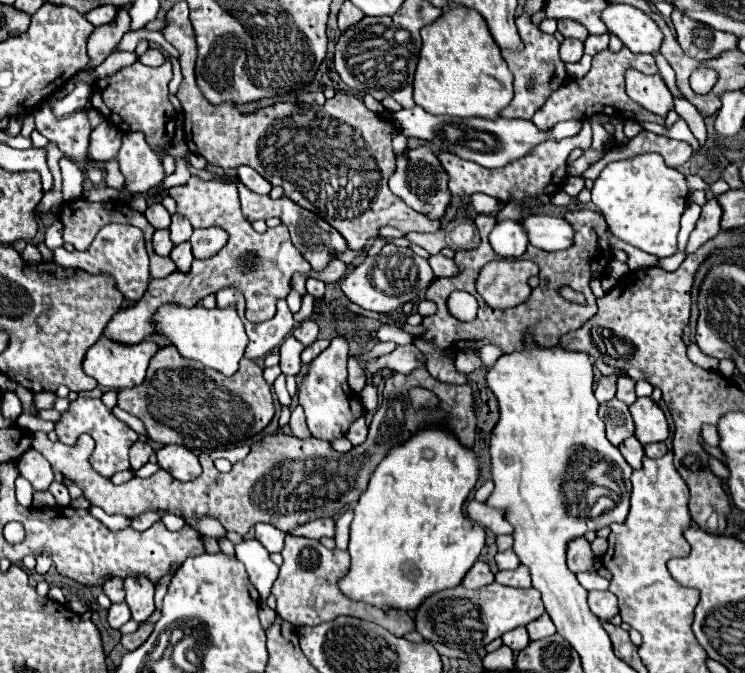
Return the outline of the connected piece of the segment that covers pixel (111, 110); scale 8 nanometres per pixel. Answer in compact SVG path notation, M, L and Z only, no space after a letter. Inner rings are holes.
M137 60L135 64L123 68L121 72L115 72L113 76L105 78L105 88L103 88L103 78L97 80L95 92L91 96L91 106L97 112L101 112L103 118L121 132L133 132L133 130L145 132L151 148L159 156L165 156L161 148L171 144L175 132L175 120L173 120L175 110L167 98L167 84L171 82L171 78L173 72L169 60L165 60L165 64L157 68L149 68Z

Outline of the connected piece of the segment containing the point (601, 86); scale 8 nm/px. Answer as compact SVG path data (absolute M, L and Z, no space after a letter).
M625 46L619 52L603 50L603 52L593 56L593 66L587 72L587 76L583 76L579 80L571 80L563 88L559 88L557 92L553 92L553 96L549 96L549 100L535 112L531 122L539 130L551 130L557 122L563 122L563 120L571 120L571 118L585 120L585 118L589 118L593 114L607 114L607 116L617 116L617 118L623 118L623 120L665 124L665 118L661 118L657 114L651 114L649 110L645 110L643 106L639 106L637 102L633 102L627 96L625 72L629 68L634 68L646 75L658 73L655 58L651 54L633 54Z

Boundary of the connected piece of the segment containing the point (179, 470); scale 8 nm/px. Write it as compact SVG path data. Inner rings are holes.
M163 446L157 450L157 460L163 470L167 470L173 478L187 482L201 474L201 464L195 452L183 446Z

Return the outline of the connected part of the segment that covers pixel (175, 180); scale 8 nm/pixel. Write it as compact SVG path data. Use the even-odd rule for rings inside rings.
M177 158L177 170L175 170L171 176L167 176L167 178L163 180L163 184L161 184L161 190L159 190L159 192L169 190L169 188L173 188L173 186L187 184L187 180L189 180L189 178L191 178L191 174L189 174L189 170L187 170L187 162L185 162L185 160L181 160L181 158Z

